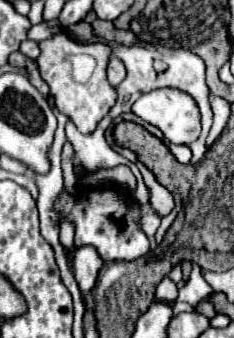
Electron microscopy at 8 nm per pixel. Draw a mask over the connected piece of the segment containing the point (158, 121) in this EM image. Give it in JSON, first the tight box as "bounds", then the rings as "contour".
{"bounds":[133,89,201,145],"contour":[[[155,89],[149,91],[145,95],[141,95],[135,103],[133,103],[133,113],[141,119],[145,119],[147,123],[155,125],[157,129],[161,129],[161,133],[175,145],[191,145],[199,133],[201,133],[201,115],[199,115],[199,107],[195,103],[195,99],[181,91],[181,89]]]}

